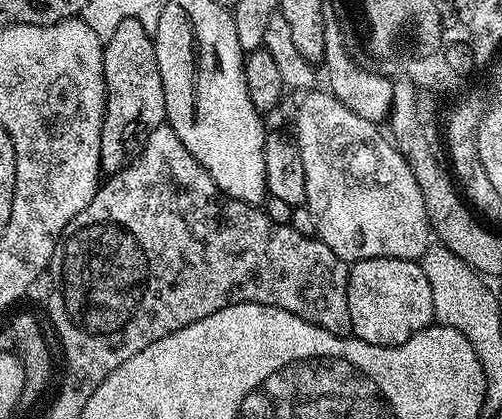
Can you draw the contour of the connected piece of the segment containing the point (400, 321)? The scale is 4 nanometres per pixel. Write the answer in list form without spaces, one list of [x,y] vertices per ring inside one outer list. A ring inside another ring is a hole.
[[[366,258],[354,263],[347,272],[347,299],[349,300],[349,320],[351,321],[351,334],[360,338],[362,342],[377,344],[378,346],[400,346],[405,344],[417,332],[426,326],[432,325],[435,313],[433,312],[433,292],[429,292],[429,280],[425,280],[425,272],[418,261],[410,258]]]

